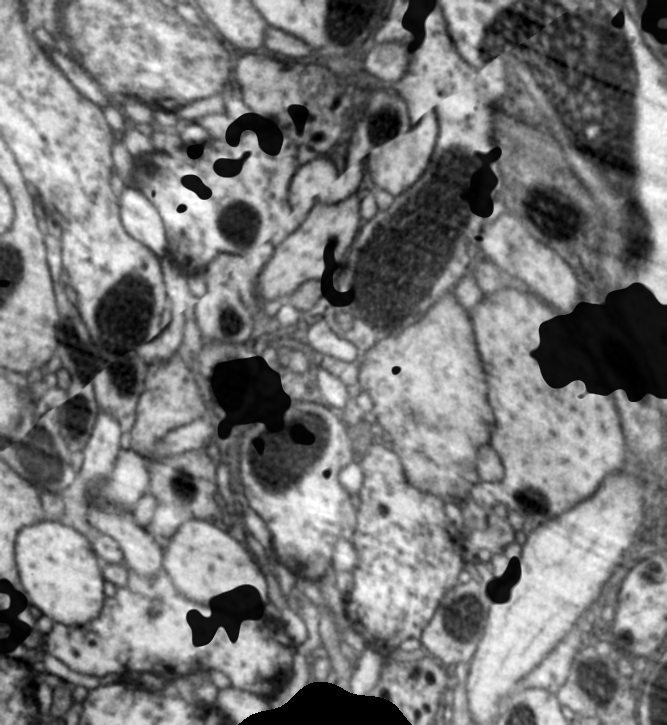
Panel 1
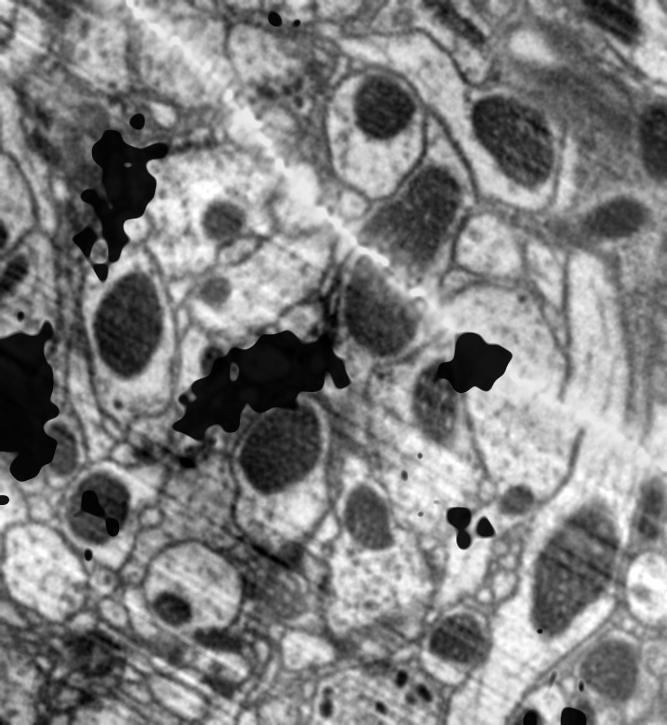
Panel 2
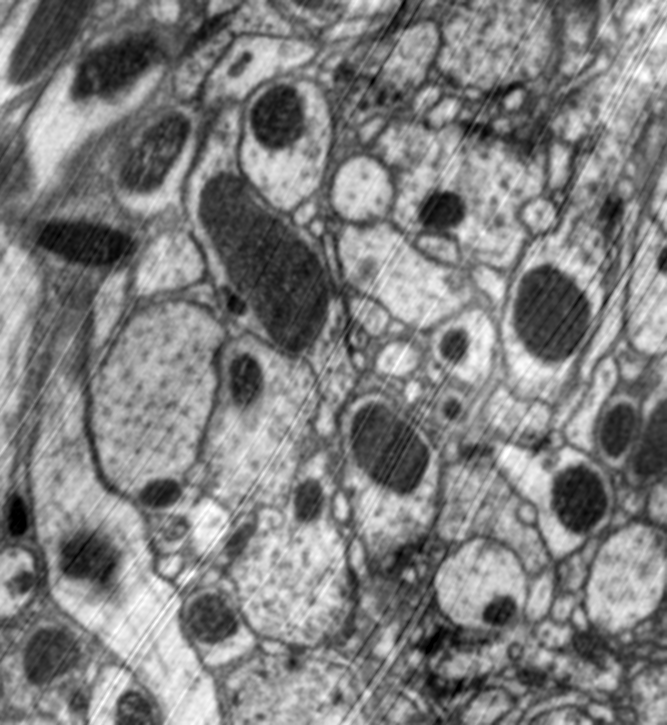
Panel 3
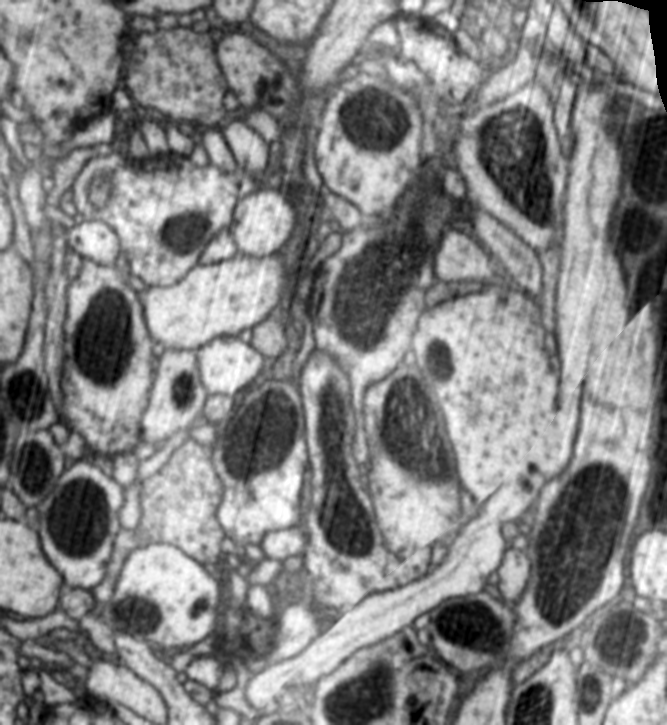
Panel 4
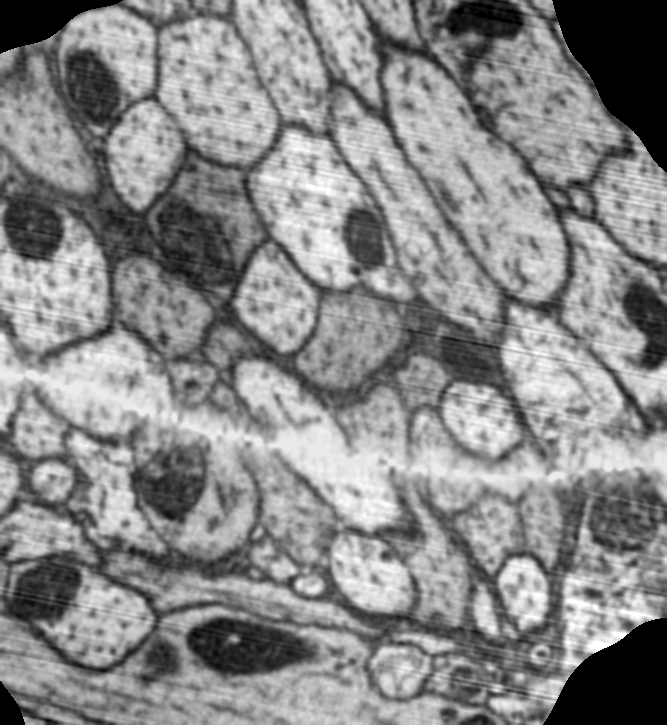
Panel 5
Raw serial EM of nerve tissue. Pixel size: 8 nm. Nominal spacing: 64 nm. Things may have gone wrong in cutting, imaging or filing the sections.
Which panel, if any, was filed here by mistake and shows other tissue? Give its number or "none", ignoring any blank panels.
5

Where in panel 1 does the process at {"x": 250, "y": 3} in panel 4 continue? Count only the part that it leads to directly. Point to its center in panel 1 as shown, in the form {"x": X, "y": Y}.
{"x": 228, "y": 9}

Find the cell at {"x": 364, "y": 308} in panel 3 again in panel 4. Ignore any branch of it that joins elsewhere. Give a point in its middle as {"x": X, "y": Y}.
{"x": 270, "y": 338}

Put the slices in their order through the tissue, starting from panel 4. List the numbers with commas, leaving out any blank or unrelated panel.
4, 2, 3, 1

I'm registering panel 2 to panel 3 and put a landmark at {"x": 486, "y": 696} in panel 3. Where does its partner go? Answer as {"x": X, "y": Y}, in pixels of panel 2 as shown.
{"x": 194, "y": 692}

